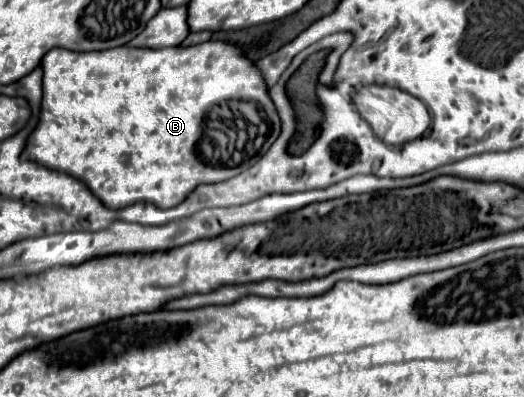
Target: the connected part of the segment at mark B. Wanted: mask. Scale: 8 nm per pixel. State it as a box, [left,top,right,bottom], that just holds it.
[25,40,281,208]

